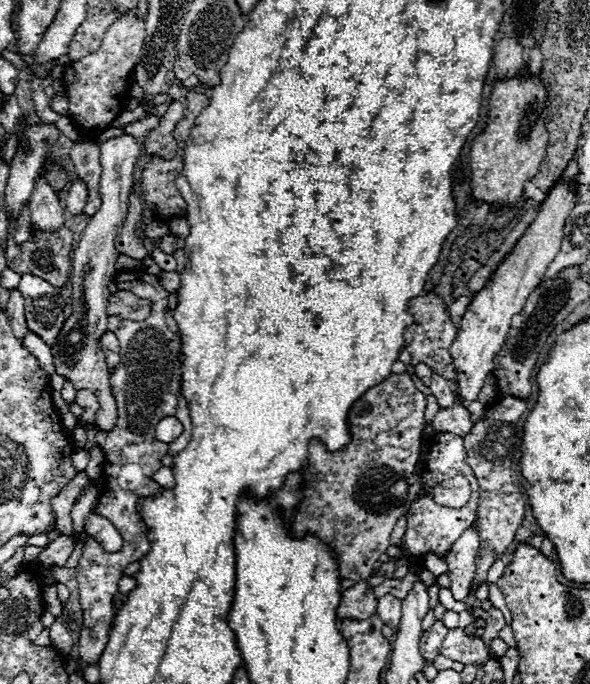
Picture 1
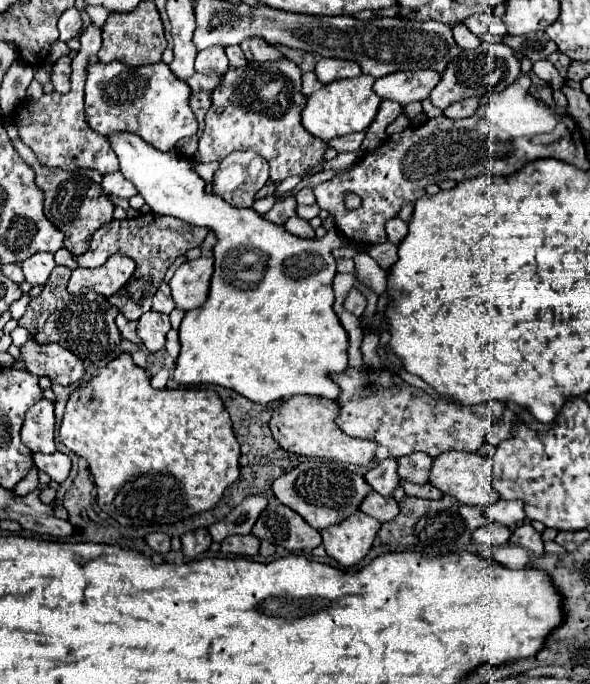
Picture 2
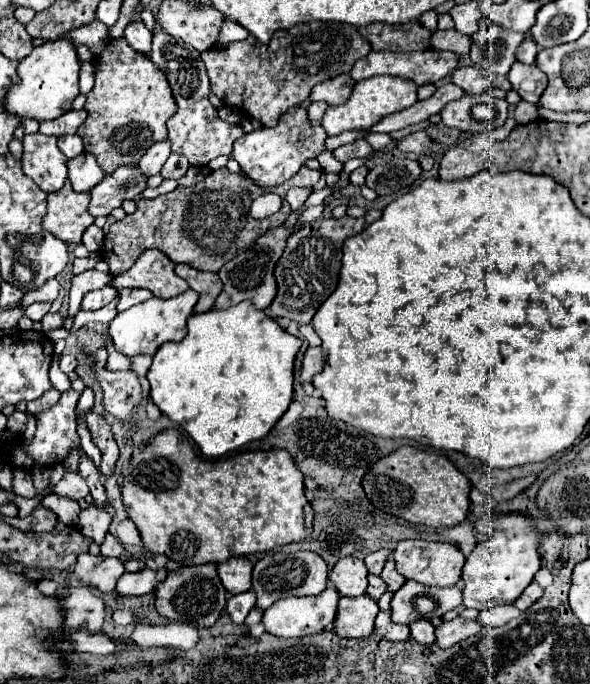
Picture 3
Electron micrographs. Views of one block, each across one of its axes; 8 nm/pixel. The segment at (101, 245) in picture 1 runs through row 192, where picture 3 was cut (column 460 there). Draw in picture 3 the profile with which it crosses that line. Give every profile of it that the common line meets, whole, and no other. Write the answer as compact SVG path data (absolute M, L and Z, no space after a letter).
M484 92L484 94L480 94L480 96L470 96L470 94L466 94L464 98L460 98L460 100L456 100L456 102L450 102L450 104L442 110L440 118L442 118L442 122L444 122L446 126L458 128L458 130L462 130L462 132L472 132L472 134L488 132L488 130L492 130L494 126L504 124L504 120L506 120L506 112L504 112L504 110L496 110L496 118L494 118L492 122L474 120L474 118L470 116L470 108L472 108L474 104L478 104L478 102L506 104L506 112L508 112L508 102L506 102L506 100L498 100L498 98L490 96L488 92Z

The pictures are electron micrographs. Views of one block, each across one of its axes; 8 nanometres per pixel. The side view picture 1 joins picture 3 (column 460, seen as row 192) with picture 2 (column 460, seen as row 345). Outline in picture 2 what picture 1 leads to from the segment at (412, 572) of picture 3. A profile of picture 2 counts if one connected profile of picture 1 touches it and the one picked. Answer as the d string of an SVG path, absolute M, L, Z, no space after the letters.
M450 450L446 454L440 454L438 458L434 458L434 464L430 468L430 476L428 482L438 488L442 494L454 496L460 504L466 506L476 506L476 508L486 508L490 504L494 504L498 500L498 492L494 490L490 478L484 472L484 462L486 458L482 458L480 454L472 454L472 452L456 452Z

